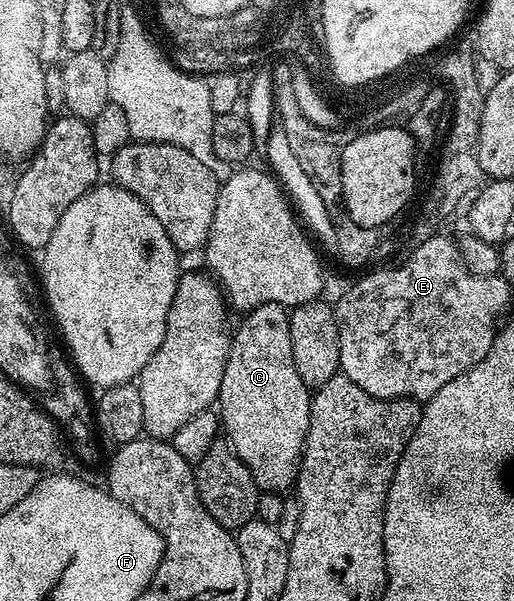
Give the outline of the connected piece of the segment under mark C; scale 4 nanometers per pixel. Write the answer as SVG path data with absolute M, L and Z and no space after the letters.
M263 304L252 309L243 317L244 320L240 324L240 329L235 329L234 335L230 340L228 350L228 361L226 362L226 370L222 374L222 386L218 397L218 415L222 425L223 435L226 437L227 443L232 445L232 450L238 454L238 458L246 466L246 470L250 470L250 474L254 478L254 482L260 487L261 493L274 492L284 494L289 491L296 483L296 475L300 473L300 459L304 453L304 443L306 442L306 434L310 426L310 406L312 405L312 397L310 389L302 382L302 378L298 378L298 370L294 370L294 358L290 350L290 312L289 309L283 308L280 304Z

